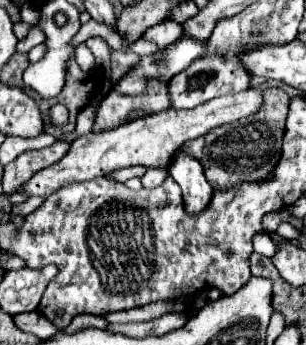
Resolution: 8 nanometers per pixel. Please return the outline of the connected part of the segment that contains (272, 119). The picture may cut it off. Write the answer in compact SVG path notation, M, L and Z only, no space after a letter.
M282 89L266 91L264 103L258 113L228 125L220 125L210 133L206 133L204 137L184 143L180 149L202 163L206 179L216 191L230 189L238 183L268 181L282 155L282 137L284 137L288 105L290 105L290 97Z

